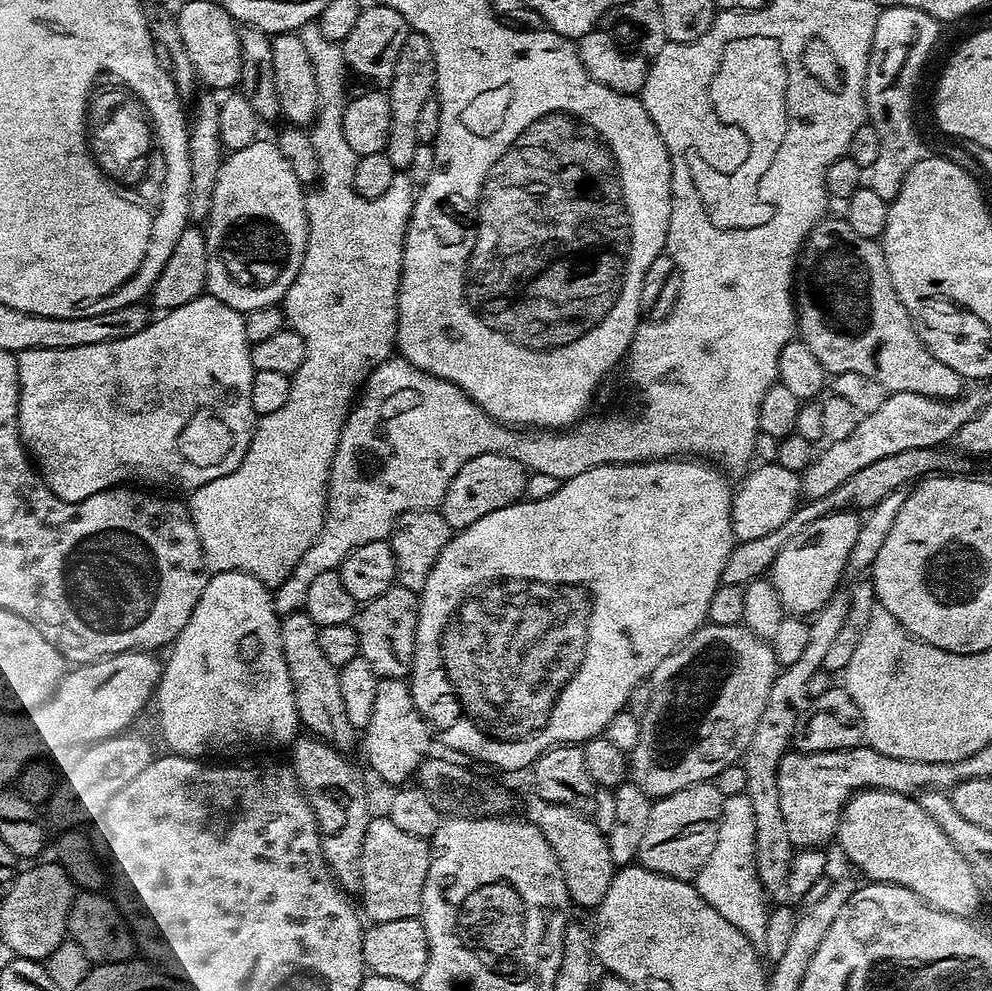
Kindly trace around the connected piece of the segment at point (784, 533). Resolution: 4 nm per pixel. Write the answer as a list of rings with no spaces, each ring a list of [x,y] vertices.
[[[941,446],[902,450],[902,454],[890,454],[890,458],[878,458],[878,462],[870,462],[870,466],[866,466],[863,470],[858,470],[858,474],[846,478],[846,482],[842,482],[842,486],[830,490],[830,494],[817,500],[801,503],[794,510],[794,514],[790,514],[790,518],[786,518],[786,522],[782,522],[782,526],[778,526],[778,530],[770,530],[770,534],[762,534],[762,538],[739,541],[733,547],[730,558],[727,559],[727,564],[723,568],[721,583],[743,586],[749,584],[751,580],[761,579],[771,569],[780,551],[806,526],[810,526],[810,522],[818,522],[818,518],[828,516],[831,512],[873,508],[878,502],[882,502],[882,498],[886,498],[886,494],[890,494],[894,490],[907,489],[933,474],[955,473],[957,471],[956,459],[958,459],[957,453],[951,447]]]

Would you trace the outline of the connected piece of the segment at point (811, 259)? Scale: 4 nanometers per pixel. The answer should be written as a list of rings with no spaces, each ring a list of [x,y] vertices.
[[[847,219],[819,220],[804,238],[794,273],[794,303],[799,339],[814,350],[814,358],[822,362],[825,373],[855,370],[858,374],[870,374],[870,378],[874,378],[874,382],[882,382],[890,394],[909,392],[939,400],[954,400],[961,395],[961,376],[950,370],[946,362],[938,362],[938,358],[934,358],[902,306],[894,290],[894,282],[890,282],[890,270],[886,270],[883,247],[877,241],[862,238],[862,234],[850,230]]]

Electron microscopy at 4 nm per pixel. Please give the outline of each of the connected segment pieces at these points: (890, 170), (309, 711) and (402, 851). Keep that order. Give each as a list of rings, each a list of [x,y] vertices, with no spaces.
[[[884,8],[878,18],[878,26],[874,26],[874,38],[872,39],[872,52],[868,56],[868,73],[864,83],[864,103],[866,105],[867,119],[878,130],[880,145],[878,146],[878,158],[866,169],[866,186],[874,190],[874,194],[891,202],[902,190],[902,182],[906,182],[906,174],[925,155],[926,149],[920,145],[920,136],[916,133],[916,120],[912,117],[912,95],[916,92],[916,79],[940,36],[941,21],[936,20],[930,14],[913,8]]]
[[[303,610],[292,612],[280,621],[282,654],[286,658],[286,666],[294,690],[296,713],[301,725],[311,735],[319,736],[334,748],[348,750],[355,740],[357,743],[358,732],[350,726],[350,718],[346,718],[346,706],[342,702],[340,673],[322,656],[322,649],[318,646],[319,633],[320,629],[317,628],[316,623]]]
[[[387,815],[369,819],[366,838],[362,842],[361,882],[359,891],[364,894],[362,912],[369,921],[381,924],[398,918],[416,918],[420,914],[422,886],[426,882],[426,870],[430,866],[428,840],[414,834],[406,834],[394,826]]]

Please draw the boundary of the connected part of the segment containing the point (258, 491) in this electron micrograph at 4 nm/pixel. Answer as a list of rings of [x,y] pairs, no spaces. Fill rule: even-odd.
[[[316,22],[304,25],[303,28],[299,29],[298,35],[302,38],[302,46],[306,46],[306,50],[314,62],[314,82],[318,82],[318,90],[320,91],[320,108],[316,111],[316,119],[310,125],[314,150],[318,154],[320,179],[316,181],[306,196],[308,245],[306,246],[306,254],[302,258],[302,266],[298,270],[290,290],[284,296],[282,307],[287,327],[293,328],[306,342],[306,356],[302,358],[302,366],[298,366],[298,370],[290,378],[292,382],[290,394],[286,394],[286,402],[282,405],[282,410],[274,410],[274,414],[266,414],[257,419],[248,452],[242,458],[240,465],[230,474],[222,474],[222,478],[214,478],[214,482],[206,482],[206,486],[191,489],[189,496],[192,497],[186,500],[186,507],[191,512],[192,521],[198,530],[198,542],[202,546],[207,571],[209,573],[245,572],[258,578],[269,590],[274,590],[282,582],[286,582],[286,578],[290,578],[294,566],[298,566],[298,558],[302,558],[302,554],[306,554],[306,550],[310,550],[310,546],[318,538],[324,525],[324,512],[328,508],[328,475],[332,469],[332,459],[344,429],[344,420],[353,407],[354,401],[369,374],[382,362],[389,360],[396,348],[396,299],[400,293],[400,272],[404,268],[404,239],[408,233],[408,223],[412,217],[412,206],[417,197],[412,177],[407,174],[397,174],[394,182],[390,182],[390,190],[386,190],[386,194],[382,194],[382,198],[362,198],[362,194],[358,194],[358,190],[354,190],[354,166],[358,157],[354,154],[354,150],[350,150],[349,144],[346,143],[346,133],[342,131],[342,114],[346,103],[344,75],[349,75],[350,72],[347,62],[344,61],[344,49],[340,44],[330,42],[330,38],[326,38],[326,34]]]

